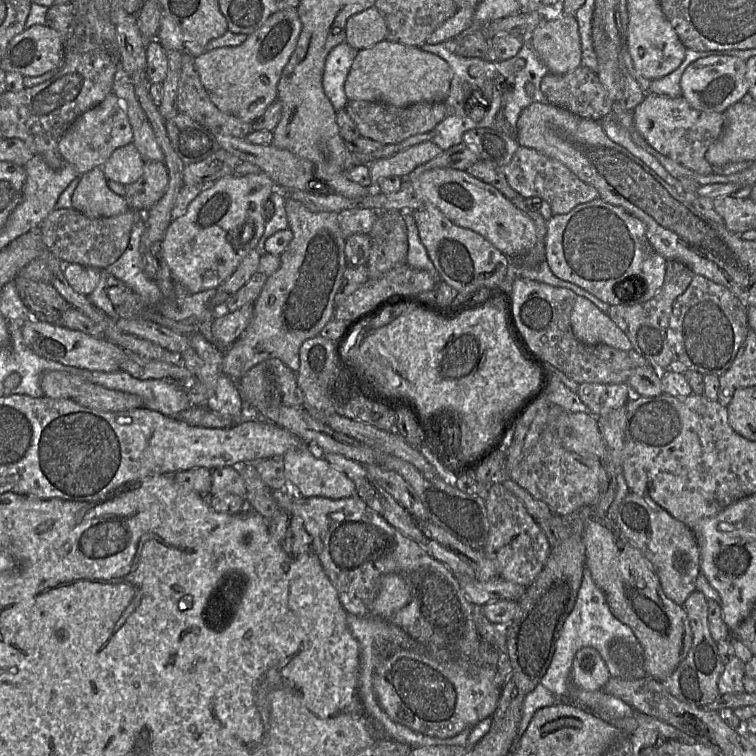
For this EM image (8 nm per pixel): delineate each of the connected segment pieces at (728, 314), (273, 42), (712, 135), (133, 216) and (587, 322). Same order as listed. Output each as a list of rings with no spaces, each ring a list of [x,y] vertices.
[[[695,274],[687,289],[673,304],[667,329],[667,342],[672,352],[672,367],[670,368],[678,368],[682,373],[686,369],[692,369],[702,375],[721,376],[724,374],[732,365],[750,330],[747,308],[727,287]]]
[[[297,8],[272,14],[238,46],[216,48],[194,57],[200,81],[213,104],[222,112],[253,123],[278,96],[282,71],[294,52],[302,23]]]
[[[645,92],[644,99],[633,110],[633,120],[635,129],[658,153],[700,175],[713,173],[713,167],[706,160],[705,154],[723,131],[723,113],[694,109],[683,96],[671,98]]]
[[[73,208],[54,209],[39,228],[45,249],[64,264],[76,263],[104,270],[123,254],[134,223],[144,216],[145,213],[129,209],[114,217],[89,218]]]
[[[577,295],[571,316],[571,327],[575,337],[586,344],[606,344],[628,351],[632,344],[627,335],[594,303]]]

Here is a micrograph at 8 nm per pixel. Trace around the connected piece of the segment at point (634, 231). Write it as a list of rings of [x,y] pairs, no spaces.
[[[600,197],[575,206],[566,214],[552,215],[545,236],[546,261],[556,277],[571,282],[611,305],[633,305],[650,300],[662,287],[666,259],[655,251],[646,237],[644,223],[621,206]]]

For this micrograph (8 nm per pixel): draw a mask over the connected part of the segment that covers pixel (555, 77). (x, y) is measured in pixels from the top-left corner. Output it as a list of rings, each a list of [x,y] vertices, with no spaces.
[[[583,65],[566,74],[547,73],[541,90],[550,103],[594,121],[608,115],[614,103],[597,73]]]

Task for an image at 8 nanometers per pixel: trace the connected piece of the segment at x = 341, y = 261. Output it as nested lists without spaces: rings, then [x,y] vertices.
[[[292,198],[286,199],[285,210],[289,229],[293,232],[293,239],[280,255],[280,267],[267,278],[256,299],[249,325],[241,336],[224,351],[222,371],[236,383],[253,366],[271,358],[281,360],[296,373],[300,367],[299,350],[302,344],[319,335],[324,326],[334,317],[334,299],[340,289],[346,269],[346,239],[339,225],[338,213],[311,212]]]

